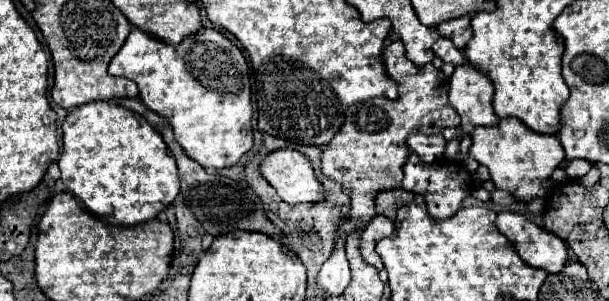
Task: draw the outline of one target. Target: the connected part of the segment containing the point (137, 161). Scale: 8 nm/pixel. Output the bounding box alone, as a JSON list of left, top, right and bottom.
[58,101,180,227]

